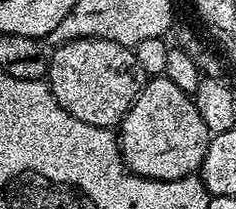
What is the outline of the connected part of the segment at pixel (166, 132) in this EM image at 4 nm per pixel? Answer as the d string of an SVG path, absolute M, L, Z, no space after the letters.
M154 76L143 85L132 108L122 117L117 140L122 152L122 161L133 174L152 180L176 180L191 177L201 167L204 152L208 148L211 137L204 120L200 120L200 112L196 112L193 97L185 94L180 88L176 88L172 80L164 76Z

